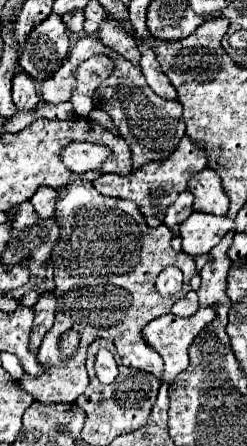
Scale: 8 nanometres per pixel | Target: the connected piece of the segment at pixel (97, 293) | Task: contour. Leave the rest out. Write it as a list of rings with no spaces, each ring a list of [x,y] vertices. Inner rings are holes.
[[[72,188],[72,190],[62,190],[58,200],[62,206],[56,206],[56,220],[60,224],[60,242],[56,242],[52,250],[52,262],[54,262],[54,294],[58,298],[56,306],[56,322],[48,330],[48,334],[42,340],[42,346],[38,350],[38,362],[46,368],[44,376],[32,378],[24,374],[20,378],[20,386],[34,396],[34,400],[50,404],[50,402],[74,402],[86,388],[84,384],[84,362],[86,362],[86,348],[96,340],[96,338],[108,338],[116,344],[118,354],[128,368],[144,370],[160,378],[164,372],[164,360],[154,348],[148,348],[148,342],[142,340],[142,328],[152,322],[154,318],[168,314],[172,304],[182,298],[184,292],[190,290],[190,278],[196,274],[196,264],[192,256],[186,256],[184,252],[174,252],[172,250],[172,232],[168,228],[158,226],[158,228],[148,228],[142,212],[138,210],[136,204],[120,198],[110,198],[104,194],[98,194],[94,188]],[[166,266],[178,266],[184,272],[184,288],[170,296],[164,298],[156,292],[156,278]],[[64,332],[80,332],[80,348],[76,350],[76,356],[64,360],[58,352],[58,342]]]

